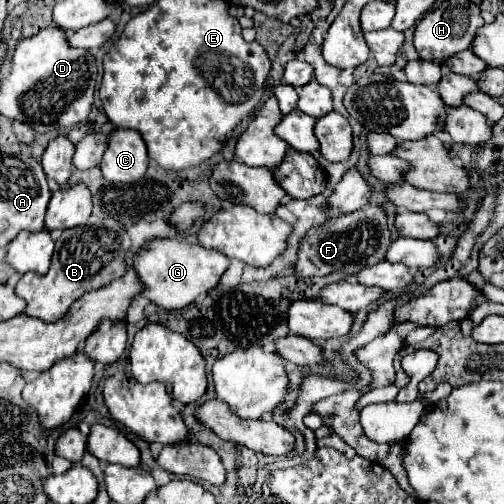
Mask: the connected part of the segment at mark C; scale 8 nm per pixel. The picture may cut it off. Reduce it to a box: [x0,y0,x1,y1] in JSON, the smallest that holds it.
[101,129,149,183]

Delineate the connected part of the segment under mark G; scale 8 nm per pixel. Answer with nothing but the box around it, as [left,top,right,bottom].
[131,239,229,309]

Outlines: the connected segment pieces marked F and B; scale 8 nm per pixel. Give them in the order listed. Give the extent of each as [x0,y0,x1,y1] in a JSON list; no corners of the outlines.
[[295,207,391,277],[15,219,131,323]]

